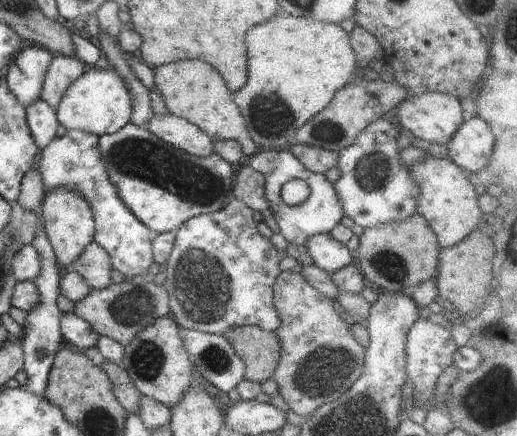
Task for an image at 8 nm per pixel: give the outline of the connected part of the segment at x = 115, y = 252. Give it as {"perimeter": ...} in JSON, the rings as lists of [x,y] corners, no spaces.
{"perimeter":[[[67,130],[65,135],[54,137],[44,147],[33,168],[40,172],[44,195],[52,189],[66,187],[70,191],[80,193],[82,199],[86,199],[94,217],[94,242],[108,253],[114,270],[125,275],[126,279],[132,279],[137,275],[146,276],[153,263],[152,241],[158,237],[158,233],[150,232],[120,199],[114,183],[108,177],[107,168],[104,167],[98,138],[88,131]]]}

